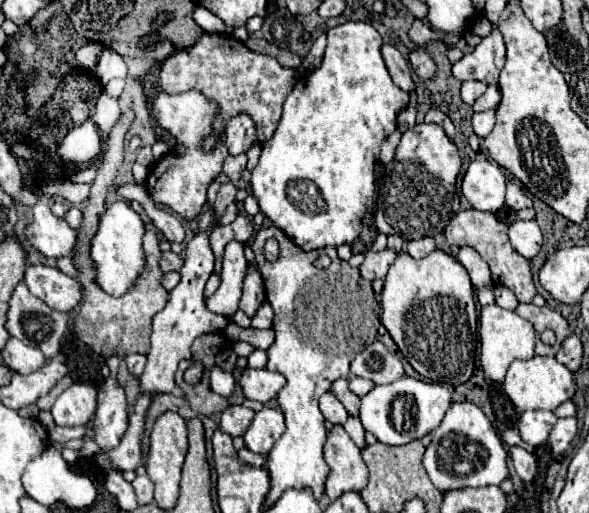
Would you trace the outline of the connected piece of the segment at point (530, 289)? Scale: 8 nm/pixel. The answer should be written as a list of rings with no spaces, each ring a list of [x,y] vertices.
[[[468,209],[468,211],[460,211],[444,229],[446,235],[446,243],[450,247],[472,247],[480,253],[480,257],[488,263],[490,271],[492,271],[492,281],[494,285],[504,285],[508,287],[518,301],[522,303],[530,303],[532,297],[536,295],[536,287],[534,287],[534,279],[532,279],[532,271],[530,271],[530,261],[526,257],[522,257],[508,239],[508,225],[502,223],[500,219],[496,219],[494,213],[486,213],[486,211],[476,211],[476,209]]]

